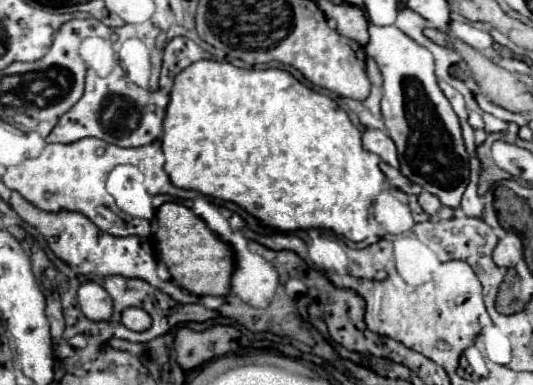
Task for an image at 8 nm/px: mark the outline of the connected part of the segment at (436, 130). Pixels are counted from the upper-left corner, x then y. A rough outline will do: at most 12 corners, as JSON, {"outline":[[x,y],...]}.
{"outline":[[372,26],[400,172],[456,210],[470,182],[432,54]]}

